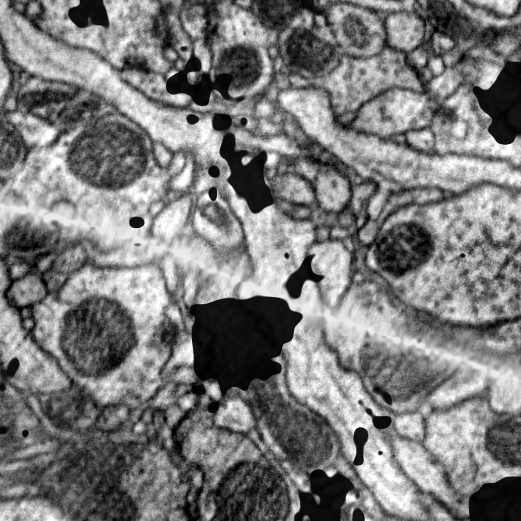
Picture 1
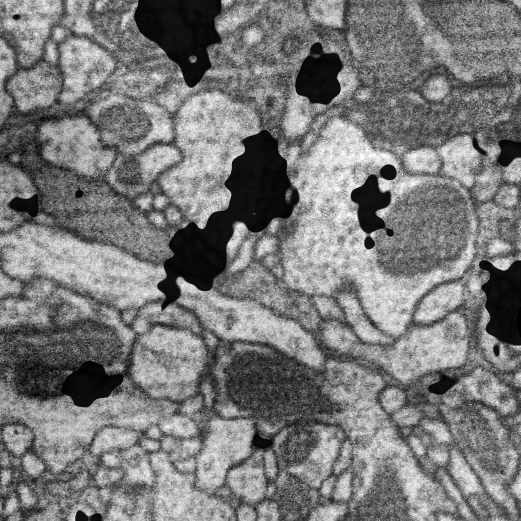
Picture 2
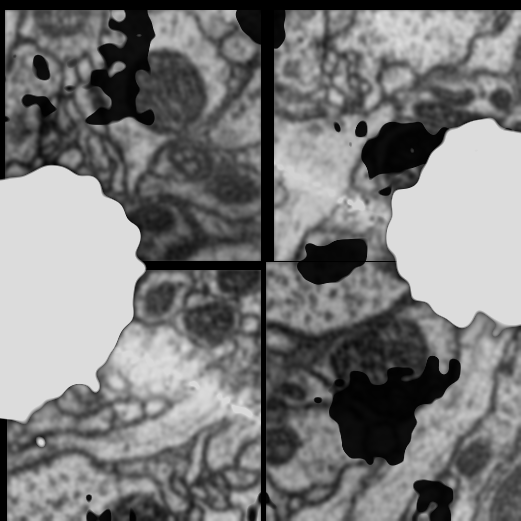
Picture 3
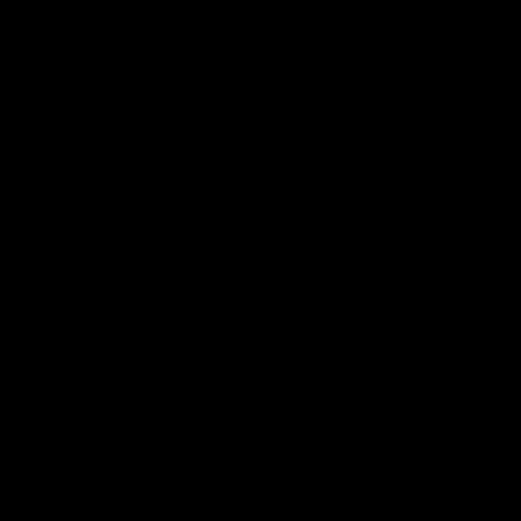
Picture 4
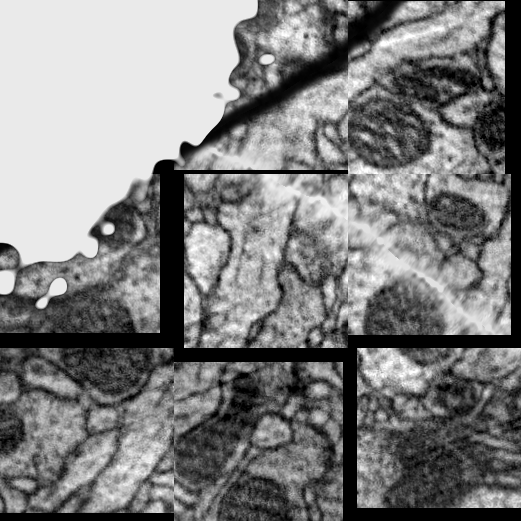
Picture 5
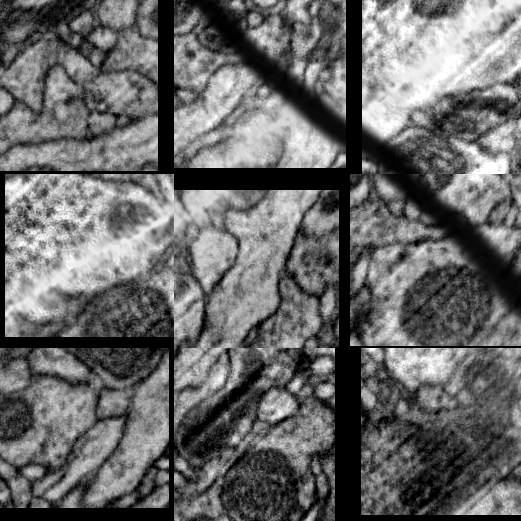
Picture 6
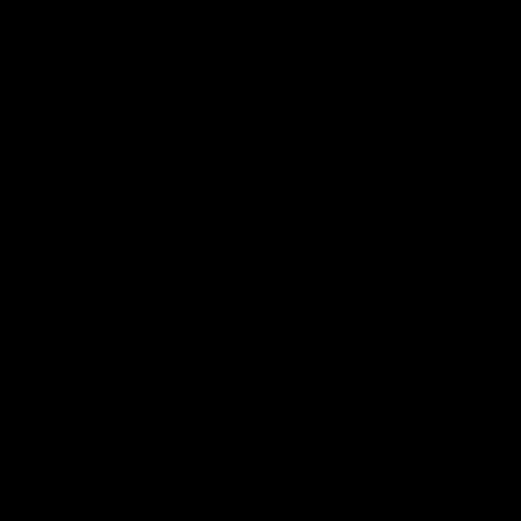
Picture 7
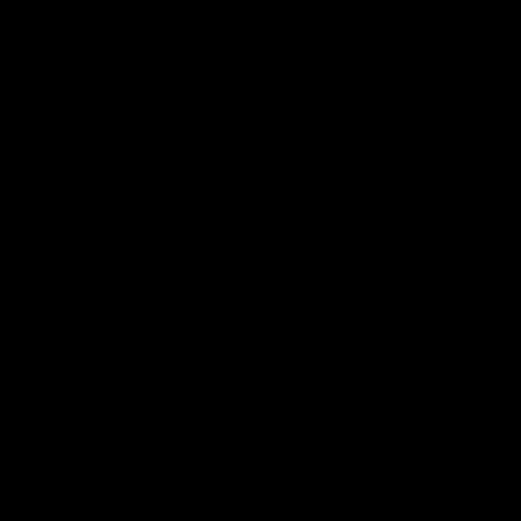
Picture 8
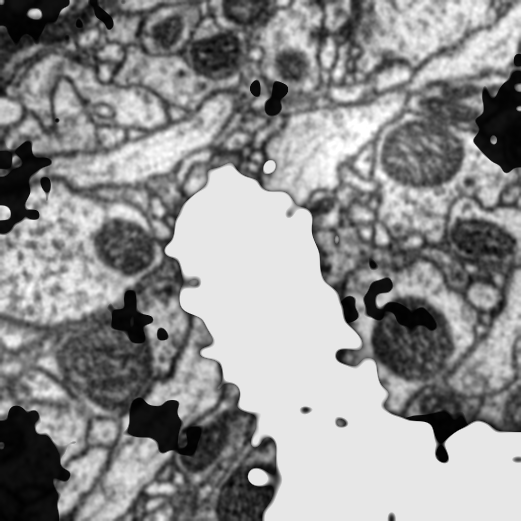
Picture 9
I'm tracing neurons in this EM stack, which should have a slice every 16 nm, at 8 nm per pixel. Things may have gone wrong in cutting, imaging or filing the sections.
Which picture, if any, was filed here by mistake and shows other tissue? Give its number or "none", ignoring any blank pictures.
2

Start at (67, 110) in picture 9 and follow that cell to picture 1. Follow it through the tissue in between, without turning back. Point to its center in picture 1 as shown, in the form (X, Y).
(457, 130)

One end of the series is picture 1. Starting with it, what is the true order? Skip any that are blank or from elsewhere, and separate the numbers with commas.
1, 5, 6, 9, 3

